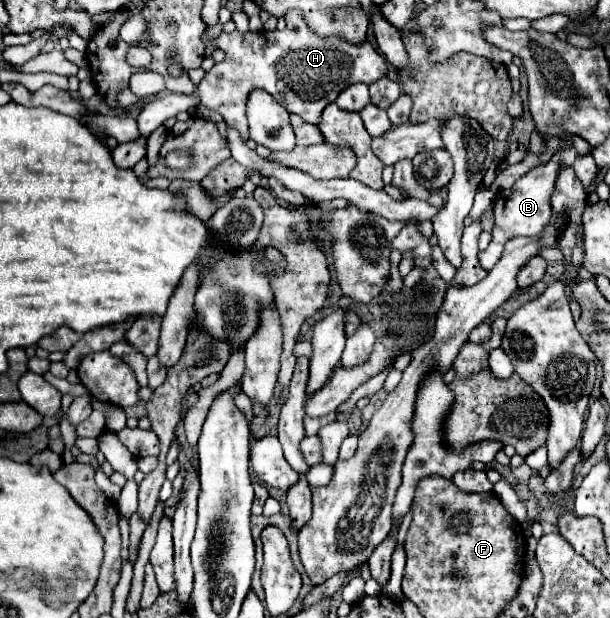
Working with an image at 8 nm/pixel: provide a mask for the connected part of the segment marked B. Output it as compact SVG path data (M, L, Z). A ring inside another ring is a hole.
M564 136L564 138L570 138L574 142L574 146L566 152L560 152L556 154L548 164L540 164L536 168L532 168L528 174L524 174L522 178L518 178L514 182L514 186L510 188L510 194L506 198L502 198L500 202L494 202L494 216L496 216L496 224L494 224L494 230L492 230L492 242L488 244L486 250L480 252L480 264L484 270L492 270L492 266L500 260L502 252L504 252L504 244L516 236L536 236L544 230L544 226L548 224L548 220L552 218L552 208L550 208L550 194L554 190L554 182L556 182L556 176L558 176L558 170L560 170L560 164L568 164L572 166L576 156L584 156L592 150L592 146L582 140L580 136Z

